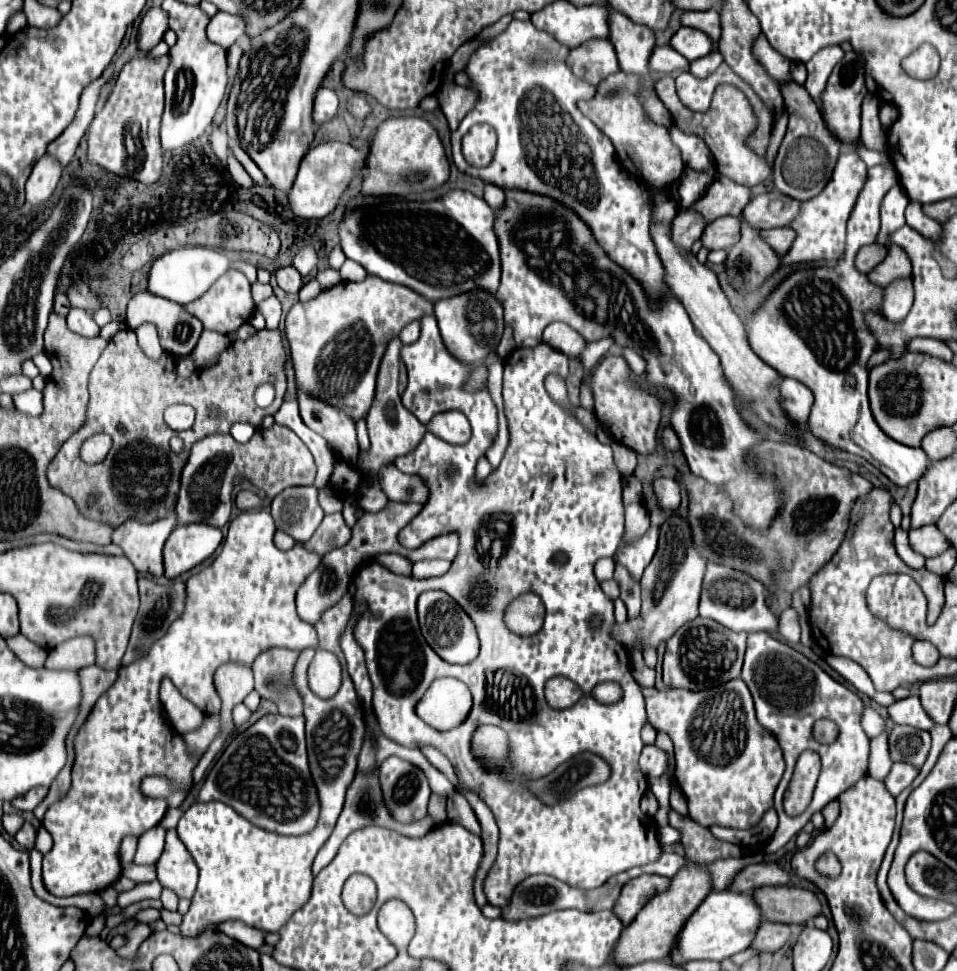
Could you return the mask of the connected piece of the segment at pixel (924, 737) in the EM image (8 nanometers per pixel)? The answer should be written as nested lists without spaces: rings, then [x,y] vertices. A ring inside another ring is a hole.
[[[893,726],[889,734],[889,754],[893,762],[907,762],[921,768],[931,746],[931,736],[925,730],[911,726]]]

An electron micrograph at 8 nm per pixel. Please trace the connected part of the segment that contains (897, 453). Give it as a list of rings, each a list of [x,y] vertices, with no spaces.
[[[891,164],[869,168],[867,182],[849,216],[851,240],[859,246],[849,246],[849,258],[841,258],[837,266],[805,268],[783,280],[747,320],[747,336],[753,352],[763,362],[781,376],[803,382],[813,392],[815,404],[807,428],[815,438],[827,446],[865,458],[893,484],[907,486],[923,476],[929,460],[921,448],[909,448],[889,438],[869,410],[867,360],[873,350],[877,350],[877,340],[865,326],[863,316],[867,310],[881,312],[883,288],[871,284],[853,264],[863,240],[867,240],[867,244],[875,242],[879,232],[879,206],[893,184],[897,184],[897,172]]]

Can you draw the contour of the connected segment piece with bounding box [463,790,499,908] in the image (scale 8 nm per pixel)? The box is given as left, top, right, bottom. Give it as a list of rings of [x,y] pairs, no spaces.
[[[471,790],[463,792],[463,796],[467,798],[467,802],[471,804],[475,816],[479,818],[479,824],[481,824],[481,842],[483,842],[483,858],[479,862],[479,870],[475,874],[475,902],[479,908],[483,908],[487,904],[487,898],[483,894],[483,878],[485,874],[489,872],[491,864],[495,862],[495,856],[497,856],[497,824],[495,824],[495,818],[493,818],[493,812],[485,806],[485,802],[473,794]]]

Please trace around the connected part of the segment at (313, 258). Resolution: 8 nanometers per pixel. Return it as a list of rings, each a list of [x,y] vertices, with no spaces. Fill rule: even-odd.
[[[303,246],[295,260],[293,260],[293,266],[299,271],[302,277],[307,276],[317,266],[317,254],[311,246]]]

